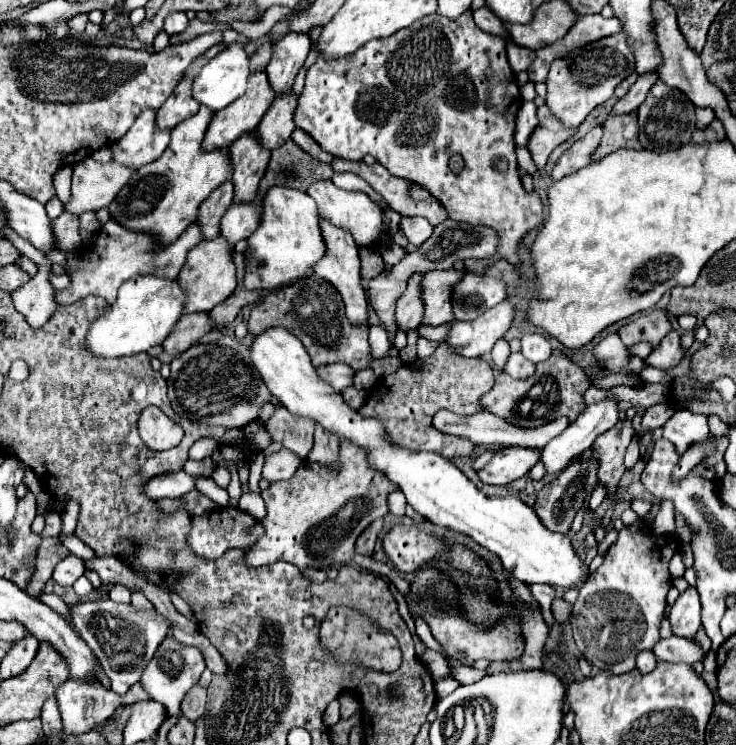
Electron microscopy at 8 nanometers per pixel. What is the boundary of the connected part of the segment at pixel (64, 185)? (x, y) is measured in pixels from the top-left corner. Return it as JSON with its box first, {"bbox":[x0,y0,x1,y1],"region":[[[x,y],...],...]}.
{"bbox":[54,165,72,203],"region":[[[72,165],[60,167],[54,175],[54,189],[62,203],[66,203],[70,199],[70,177],[72,177]]]}

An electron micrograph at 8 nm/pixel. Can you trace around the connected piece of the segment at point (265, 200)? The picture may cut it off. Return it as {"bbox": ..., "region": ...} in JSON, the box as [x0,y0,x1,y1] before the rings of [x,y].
{"bbox":[244,187,324,291],"region":[[[270,187],[262,197],[262,215],[258,229],[248,237],[244,287],[248,291],[268,291],[284,287],[300,277],[310,275],[314,263],[324,257],[324,239],[318,225],[316,201],[304,193],[288,187]]]}

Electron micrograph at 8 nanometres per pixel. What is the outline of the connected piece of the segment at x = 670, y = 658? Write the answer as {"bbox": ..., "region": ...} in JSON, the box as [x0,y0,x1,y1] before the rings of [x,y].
{"bbox":[654,637,704,663],"region":[[[670,637],[670,639],[660,639],[656,643],[654,657],[658,663],[702,663],[704,661],[704,651],[696,645],[696,641],[680,639],[680,637]]]}

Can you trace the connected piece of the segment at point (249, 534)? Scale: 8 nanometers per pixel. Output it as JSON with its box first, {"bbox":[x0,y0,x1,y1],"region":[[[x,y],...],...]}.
{"bbox":[188,507,262,559],"region":[[[220,507],[216,511],[204,513],[200,517],[192,519],[192,531],[190,531],[190,539],[188,545],[192,547],[192,551],[200,557],[206,559],[218,559],[224,551],[240,547],[240,549],[250,549],[250,545],[262,535],[262,525],[260,521],[256,521],[254,517],[250,517],[248,513],[236,509],[236,507]]]}

